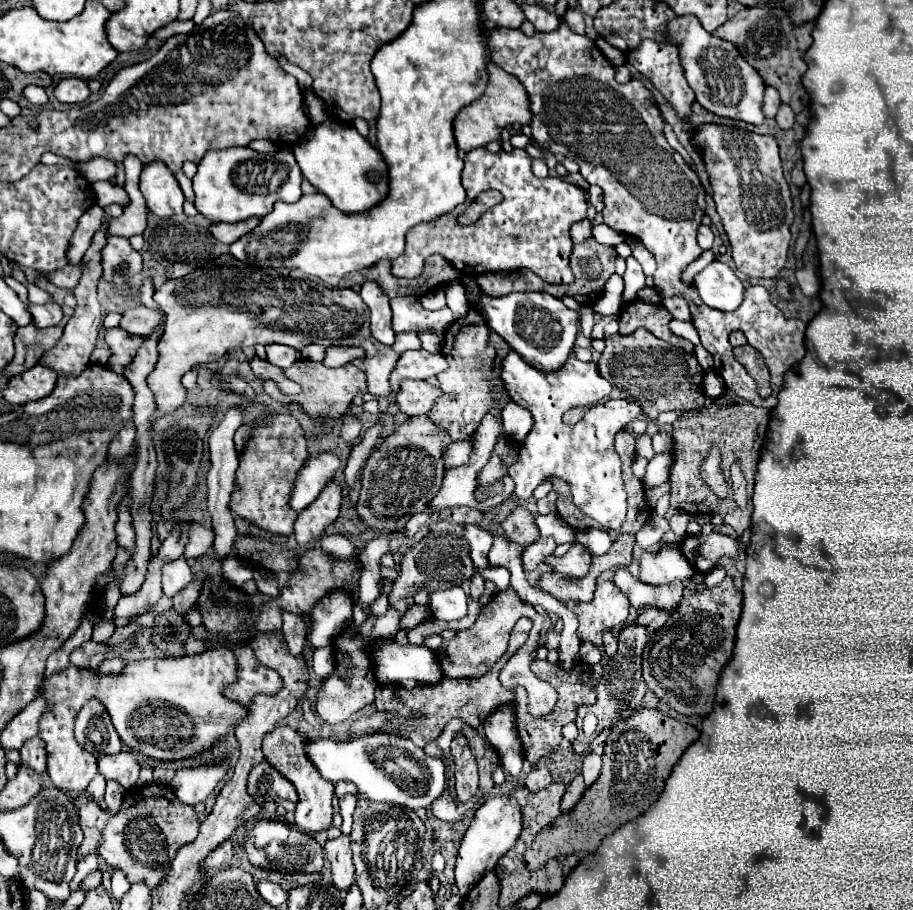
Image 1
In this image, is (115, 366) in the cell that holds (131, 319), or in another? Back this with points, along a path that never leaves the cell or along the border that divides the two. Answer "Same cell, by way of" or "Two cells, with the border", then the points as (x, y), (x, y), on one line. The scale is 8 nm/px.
Two cells, with the border (118, 326), (122, 328), (122, 330), (125, 330), (130, 334), (141, 336), (144, 338)

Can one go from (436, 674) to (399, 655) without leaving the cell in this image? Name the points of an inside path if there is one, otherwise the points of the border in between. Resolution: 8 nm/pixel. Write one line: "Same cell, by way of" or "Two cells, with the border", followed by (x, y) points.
Same cell, by way of (418, 663)

